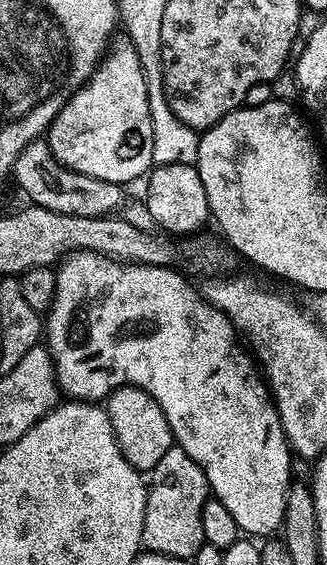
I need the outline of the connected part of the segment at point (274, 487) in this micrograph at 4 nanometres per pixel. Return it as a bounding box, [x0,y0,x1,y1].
[44,249,292,539]

